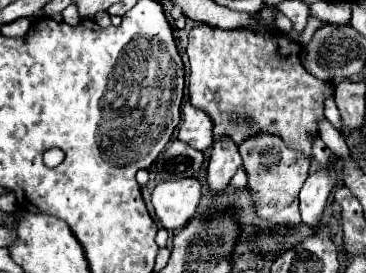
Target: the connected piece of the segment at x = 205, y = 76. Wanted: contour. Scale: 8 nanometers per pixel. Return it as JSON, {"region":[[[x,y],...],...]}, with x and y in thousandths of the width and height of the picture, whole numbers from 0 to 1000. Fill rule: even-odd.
{"region":[[[541,88],[514,125],[508,198],[519,212],[516,366],[525,388],[574,418],[585,447],[585,513],[639,505],[645,527],[683,491],[765,498],[792,549],[852,579],[852,527],[869,505],[869,447],[885,440],[885,374],[913,344],[913,308],[858,286],[820,227],[814,161],[770,117],[699,117],[672,103],[607,110],[574,88]]]}

